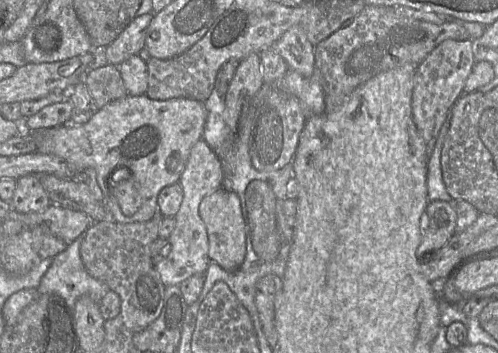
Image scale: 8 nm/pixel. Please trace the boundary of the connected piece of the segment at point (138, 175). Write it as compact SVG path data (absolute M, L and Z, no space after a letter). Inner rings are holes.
M146 94L125 97L112 101L97 112L84 124L63 124L40 130L30 130L25 119L20 123L18 135L28 135L33 132L36 141L36 151L44 154L53 154L64 159L71 168L78 172L93 168L96 171L97 183L103 194L102 203L106 207L109 218L119 223L146 222L152 219L158 212L157 196L166 186L177 183L182 175L193 145L202 138L204 125L207 118L207 110L204 102L189 98L172 98L169 100L153 100ZM115 173L120 179L133 179L135 188L142 196L141 207L130 216L124 215L115 198L115 192L111 192L109 175Z

